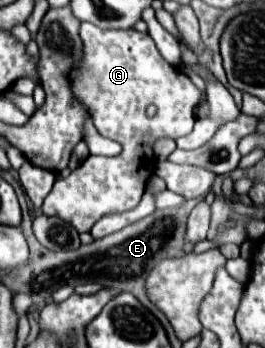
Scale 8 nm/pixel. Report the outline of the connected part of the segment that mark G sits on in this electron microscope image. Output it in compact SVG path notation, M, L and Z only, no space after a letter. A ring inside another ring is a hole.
M81 23L81 39L85 45L85 59L81 61L79 69L71 71L73 93L81 99L81 103L87 105L89 113L93 115L93 125L97 127L97 131L103 137L119 141L123 151L117 157L89 155L75 171L71 171L71 175L59 177L55 181L41 209L45 215L61 217L69 225L73 225L79 233L89 233L95 221L101 219L103 215L129 211L141 201L145 183L155 167L153 141L159 137L177 139L181 135L191 133L195 123L193 107L197 105L201 91L191 83L191 79L185 73L179 73L161 57L161 53L157 53L155 43L147 33L139 33L135 29L101 29L91 23ZM149 105L157 107L157 113L153 117L145 115Z

